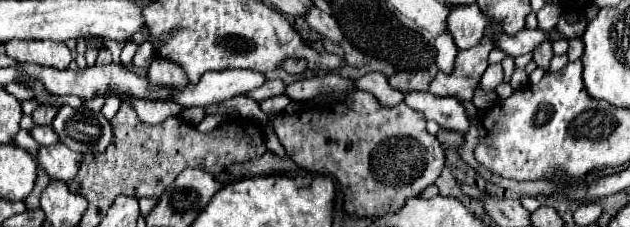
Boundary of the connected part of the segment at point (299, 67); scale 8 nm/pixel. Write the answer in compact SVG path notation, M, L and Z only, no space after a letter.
M289 58L287 62L283 62L281 68L283 68L285 72L289 72L289 74L301 74L301 72L305 72L307 62L303 62L303 60L299 60L299 58Z

